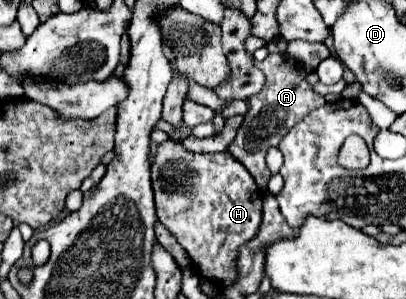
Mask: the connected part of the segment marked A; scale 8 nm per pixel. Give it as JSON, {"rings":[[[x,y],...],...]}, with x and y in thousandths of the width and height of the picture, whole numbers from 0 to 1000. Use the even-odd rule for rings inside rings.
{"rings":[[[675,177],[660,184],[650,204],[631,204],[631,224],[640,224],[655,251],[655,284],[650,304],[640,304],[640,318],[626,318],[621,331],[611,331],[616,344],[616,371],[601,391],[581,465],[557,492],[557,505],[591,538],[611,579],[626,592],[631,619],[640,625],[640,639],[655,645],[655,612],[660,612],[660,559],[650,538],[650,518],[665,492],[680,492],[685,472],[739,405],[749,398],[768,365],[788,358],[803,344],[803,331],[783,311],[768,304],[768,291],[754,278],[754,237],[739,237],[739,224],[729,224],[729,204],[709,197],[700,177]]]}

